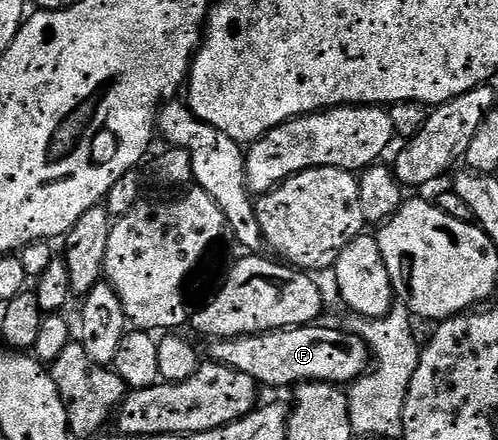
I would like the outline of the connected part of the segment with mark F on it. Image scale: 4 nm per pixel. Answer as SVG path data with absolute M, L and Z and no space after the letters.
M307 325L305 327L286 327L282 331L264 331L256 335L241 335L235 339L219 339L211 342L209 358L215 363L236 369L240 373L248 373L263 388L290 387L304 383L333 383L349 385L365 375L372 366L370 347L359 335L349 330L337 331L334 327L318 327L322 325Z

